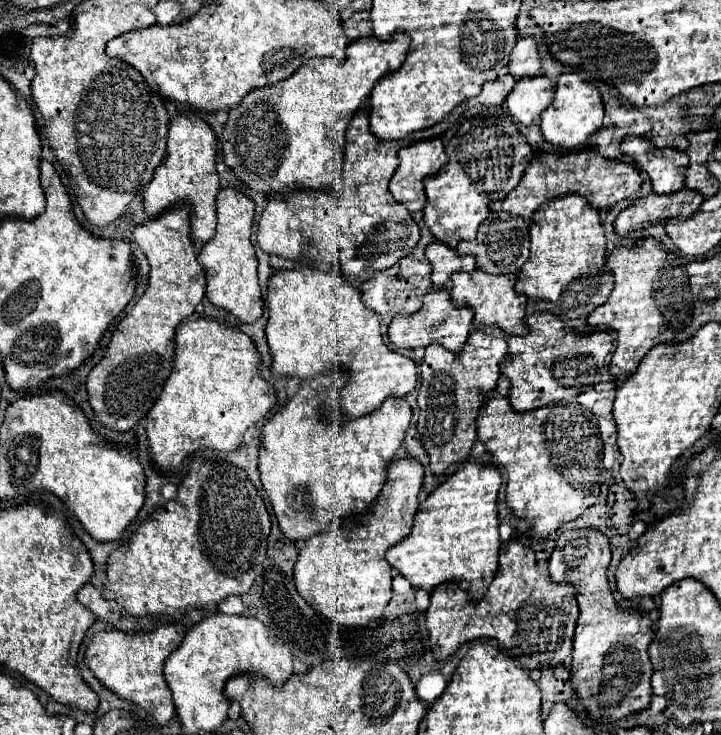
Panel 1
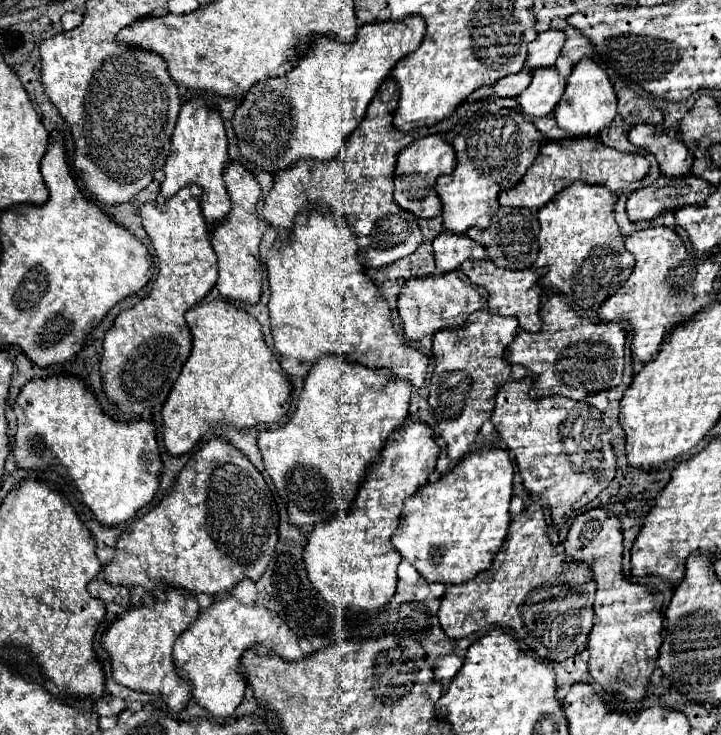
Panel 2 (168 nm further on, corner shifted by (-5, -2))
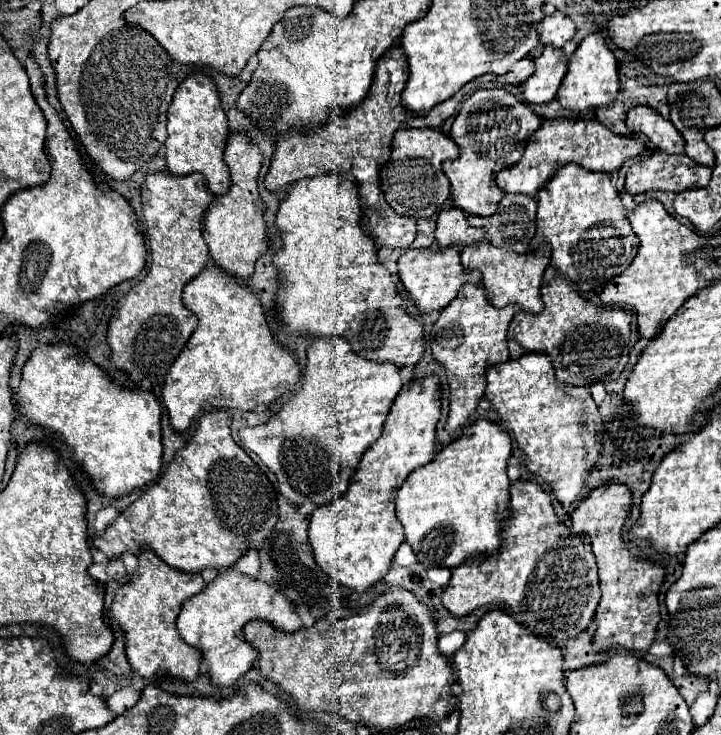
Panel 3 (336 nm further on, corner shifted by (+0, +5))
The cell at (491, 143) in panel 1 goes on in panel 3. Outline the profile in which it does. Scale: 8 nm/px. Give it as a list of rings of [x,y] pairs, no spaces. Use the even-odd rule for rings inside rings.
[[[481,89],[463,101],[451,127],[451,139],[459,145],[461,153],[457,159],[443,163],[443,171],[451,181],[455,207],[469,215],[493,215],[503,197],[503,191],[495,183],[495,175],[521,159],[529,137],[539,129],[539,125],[541,119],[533,109],[507,89]]]

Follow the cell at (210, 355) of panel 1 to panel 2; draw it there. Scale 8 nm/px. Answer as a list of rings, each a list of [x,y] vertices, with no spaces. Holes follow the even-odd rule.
[[[204,298],[198,306],[186,312],[186,322],[192,332],[192,350],[162,408],[162,420],[164,420],[162,432],[170,456],[182,456],[190,452],[202,440],[202,436],[210,432],[214,426],[226,424],[236,430],[250,430],[260,420],[278,422],[288,412],[290,408],[288,376],[284,374],[278,358],[266,346],[260,332],[260,324],[254,316],[246,314],[240,308],[234,308],[224,300]]]

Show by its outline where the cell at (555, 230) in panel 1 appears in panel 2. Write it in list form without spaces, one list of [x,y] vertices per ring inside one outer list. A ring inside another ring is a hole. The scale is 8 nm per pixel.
[[[574,182],[558,192],[538,212],[540,220],[540,252],[534,268],[548,268],[540,278],[542,288],[564,294],[566,302],[578,308],[598,310],[600,304],[616,294],[616,290],[628,280],[634,260],[624,250],[624,238],[614,222],[614,198],[604,186]]]

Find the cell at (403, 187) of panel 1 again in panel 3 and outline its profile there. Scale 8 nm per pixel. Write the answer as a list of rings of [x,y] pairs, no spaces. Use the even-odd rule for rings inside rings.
[[[405,129],[397,131],[391,143],[391,157],[381,171],[381,189],[385,201],[395,213],[419,219],[433,217],[441,211],[443,203],[449,199],[449,179],[445,177],[441,165],[445,159],[455,159],[459,155],[457,143],[439,129]]]

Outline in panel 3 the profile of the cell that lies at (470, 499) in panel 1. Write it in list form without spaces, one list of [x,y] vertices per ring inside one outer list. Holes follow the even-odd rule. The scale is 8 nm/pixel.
[[[477,419],[461,435],[443,447],[425,467],[415,469],[397,491],[397,519],[405,529],[405,541],[413,547],[425,567],[457,567],[469,557],[495,553],[501,547],[501,529],[509,517],[509,479],[507,459],[511,455],[511,437],[489,419]]]

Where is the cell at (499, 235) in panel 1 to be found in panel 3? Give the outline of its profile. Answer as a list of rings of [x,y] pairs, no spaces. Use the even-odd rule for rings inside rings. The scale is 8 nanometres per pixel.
[[[505,195],[499,203],[499,209],[491,217],[469,215],[467,221],[483,227],[487,231],[487,239],[491,239],[495,247],[525,253],[535,235],[535,213],[537,201],[533,197]]]

